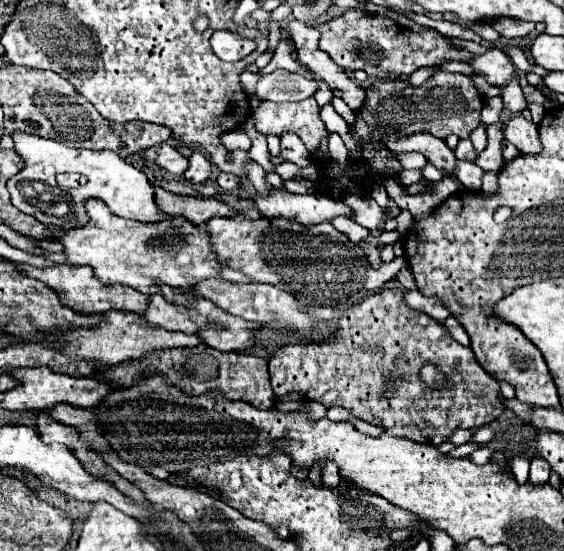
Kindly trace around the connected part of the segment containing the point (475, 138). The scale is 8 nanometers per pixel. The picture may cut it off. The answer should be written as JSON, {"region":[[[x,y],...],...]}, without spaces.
{"region":[[[482,125],[476,127],[476,129],[472,131],[472,135],[470,135],[470,141],[474,143],[474,149],[476,149],[478,153],[482,153],[484,147],[486,147],[486,129],[484,129]]]}

